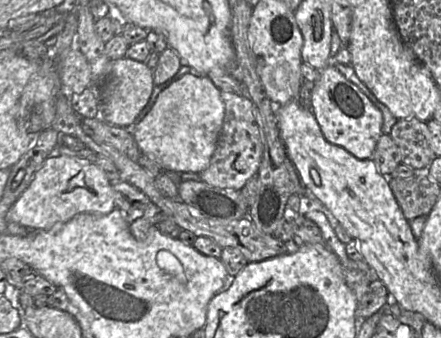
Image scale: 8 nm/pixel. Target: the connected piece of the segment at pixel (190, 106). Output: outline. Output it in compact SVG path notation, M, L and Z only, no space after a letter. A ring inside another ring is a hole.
M184 74L163 89L150 111L133 126L132 134L141 151L165 170L202 173L209 167L223 126L225 105L220 90L206 75Z

